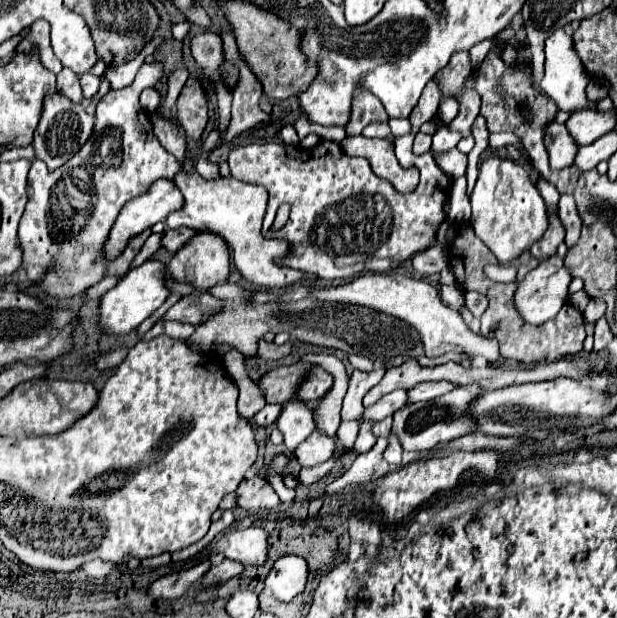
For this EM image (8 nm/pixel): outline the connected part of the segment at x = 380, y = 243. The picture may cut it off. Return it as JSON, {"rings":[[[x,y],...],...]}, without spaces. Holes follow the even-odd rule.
{"rings":[[[432,79],[410,113],[412,133],[396,139],[400,165],[416,165],[420,169],[420,183],[408,195],[398,193],[390,181],[374,175],[368,159],[348,157],[334,141],[322,141],[314,149],[254,143],[230,153],[232,177],[266,187],[270,199],[263,231],[268,237],[290,241],[290,255],[284,259],[288,267],[314,273],[322,279],[352,279],[364,271],[388,273],[436,241],[436,231],[446,219],[444,205],[452,195],[452,177],[436,165],[430,153],[414,155],[412,141],[420,125],[436,113],[440,101],[440,83]],[[282,203],[290,205],[290,219],[282,229],[272,229]]]}

